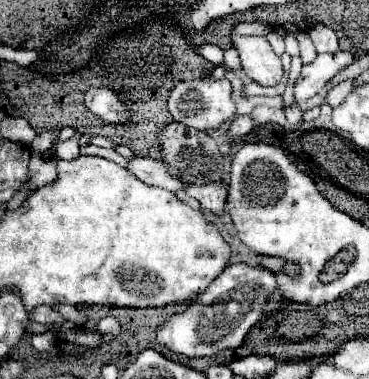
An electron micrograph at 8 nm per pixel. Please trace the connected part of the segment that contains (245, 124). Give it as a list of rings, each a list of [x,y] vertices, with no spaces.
[[[238,116],[236,120],[232,120],[230,122],[230,126],[228,126],[228,134],[230,136],[234,136],[234,138],[240,138],[240,136],[246,136],[250,130],[252,130],[252,118],[250,116]]]

